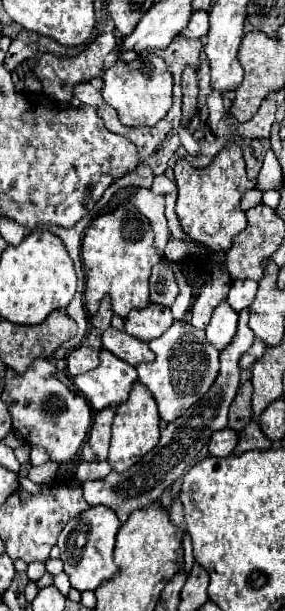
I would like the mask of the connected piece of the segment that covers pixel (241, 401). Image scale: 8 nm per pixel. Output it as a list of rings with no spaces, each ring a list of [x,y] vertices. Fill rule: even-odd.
[[[247,380],[239,386],[237,396],[233,398],[233,404],[229,408],[229,428],[235,432],[243,430],[243,426],[251,420],[251,394],[253,394],[253,386]]]

